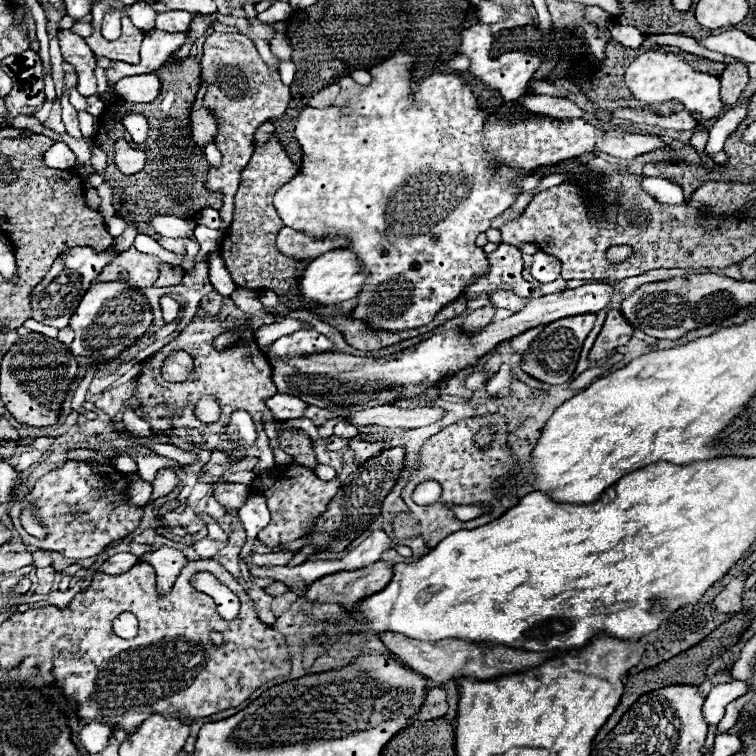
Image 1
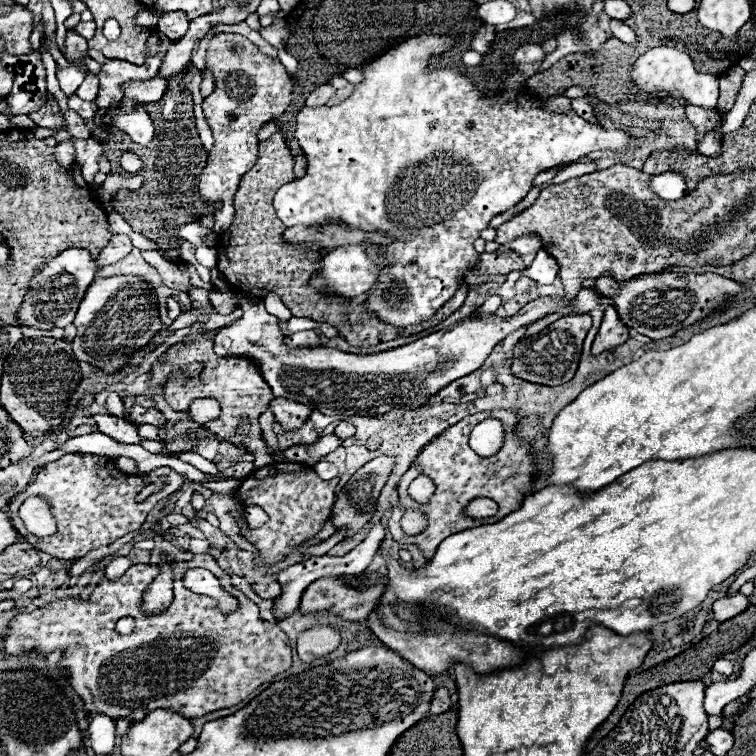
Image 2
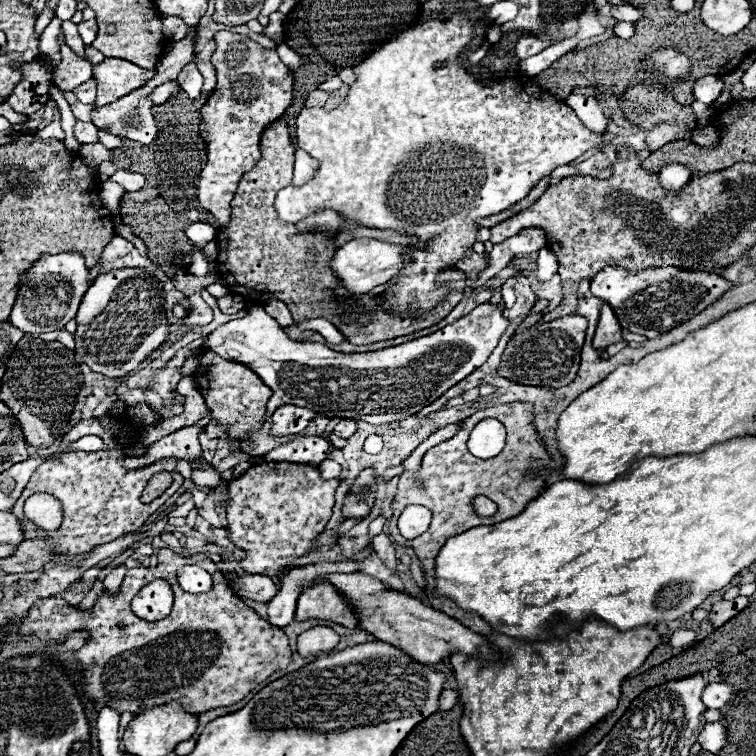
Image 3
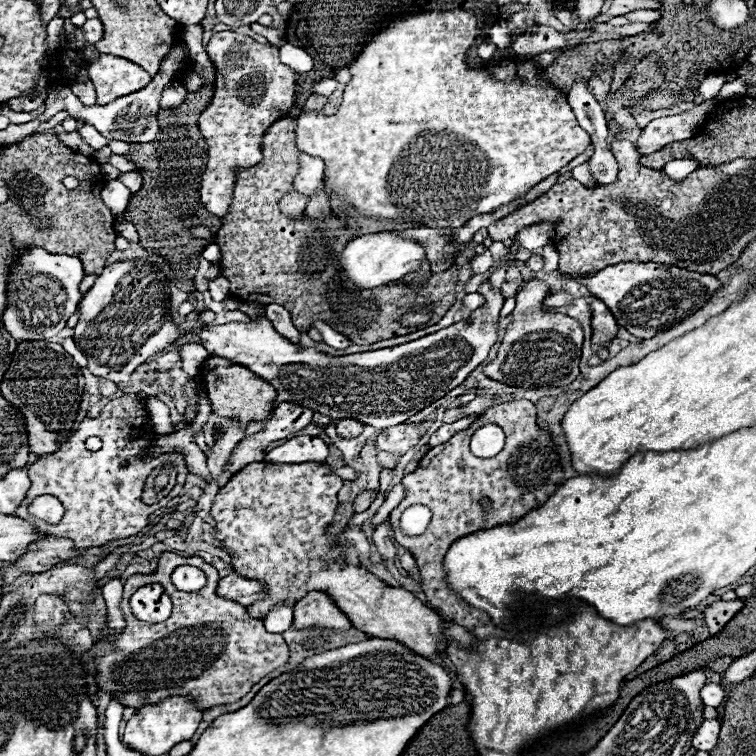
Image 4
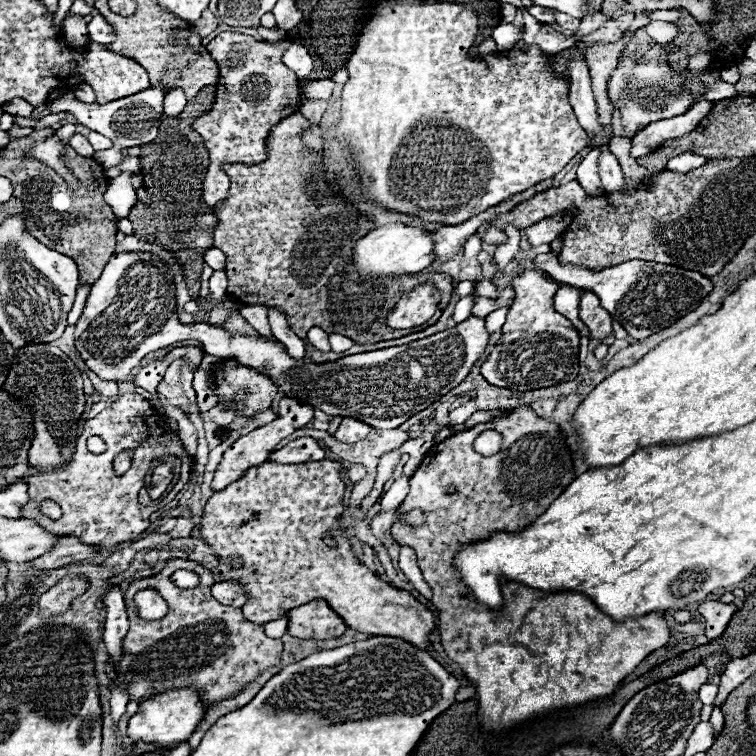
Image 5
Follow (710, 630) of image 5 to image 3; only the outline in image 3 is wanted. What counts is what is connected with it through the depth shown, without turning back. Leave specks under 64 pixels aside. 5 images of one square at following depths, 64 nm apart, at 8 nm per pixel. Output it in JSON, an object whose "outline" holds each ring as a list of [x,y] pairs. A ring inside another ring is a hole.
{"outline":[[[738,596],[734,600],[720,600],[710,610],[710,622],[718,628],[724,622],[728,622],[728,618],[734,618],[736,614],[740,614],[740,610],[744,610],[748,604],[750,600],[746,596]]]}

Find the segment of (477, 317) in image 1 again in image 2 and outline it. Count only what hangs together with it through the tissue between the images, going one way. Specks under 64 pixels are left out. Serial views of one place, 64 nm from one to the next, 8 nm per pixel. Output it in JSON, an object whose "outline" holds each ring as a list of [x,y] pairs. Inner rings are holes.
{"outline":[[[497,295],[489,297],[484,304],[476,311],[478,315],[481,314],[494,314],[501,306],[501,298]]]}

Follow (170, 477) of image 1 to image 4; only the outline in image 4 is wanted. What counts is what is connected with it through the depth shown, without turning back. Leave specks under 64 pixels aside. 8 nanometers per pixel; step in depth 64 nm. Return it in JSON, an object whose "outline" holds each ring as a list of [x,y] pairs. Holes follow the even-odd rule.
{"outline":[[[124,394],[116,400],[110,400],[98,418],[84,418],[78,430],[64,442],[54,454],[48,454],[40,460],[36,460],[30,466],[30,480],[32,486],[26,492],[26,498],[16,508],[16,516],[24,518],[28,522],[34,522],[38,526],[40,534],[56,536],[56,538],[72,538],[72,544],[76,550],[86,550],[94,546],[104,546],[108,542],[114,542],[118,538],[128,538],[138,534],[142,528],[148,526],[148,516],[156,512],[158,508],[165,506],[174,496],[180,494],[186,478],[186,462],[180,452],[164,454],[154,460],[144,460],[150,448],[150,442],[156,438],[150,418],[146,412],[146,406],[142,400],[136,398],[136,394]],[[88,436],[102,438],[102,448],[98,452],[88,452],[84,448],[84,440]],[[124,462],[130,462],[128,466],[122,466]],[[158,466],[174,466],[178,472],[184,472],[184,476],[176,476],[176,486],[161,502],[146,506],[140,500],[140,494],[144,490],[144,482],[150,476],[150,472]],[[38,494],[52,494],[56,496],[64,508],[66,514],[60,524],[44,524],[42,520],[30,516],[26,512],[28,504]]]}

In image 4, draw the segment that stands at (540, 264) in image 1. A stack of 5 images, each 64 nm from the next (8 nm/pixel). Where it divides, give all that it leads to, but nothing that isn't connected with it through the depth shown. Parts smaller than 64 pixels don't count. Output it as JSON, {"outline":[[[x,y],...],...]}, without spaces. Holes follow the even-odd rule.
{"outline":[[[552,244],[544,246],[542,258],[544,258],[544,268],[542,268],[542,272],[544,272],[544,274],[558,270],[558,252],[556,252],[556,248],[554,248]]]}

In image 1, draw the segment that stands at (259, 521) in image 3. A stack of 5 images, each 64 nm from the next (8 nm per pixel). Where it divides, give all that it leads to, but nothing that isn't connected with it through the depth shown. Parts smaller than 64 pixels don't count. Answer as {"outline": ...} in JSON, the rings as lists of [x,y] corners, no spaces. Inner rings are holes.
{"outline":[[[286,464],[286,466],[274,466],[272,470],[258,474],[256,482],[250,488],[254,492],[262,492],[268,498],[268,508],[272,514],[270,524],[258,532],[258,540],[264,546],[280,548],[282,542],[298,540],[298,538],[306,536],[308,530],[312,530],[314,520],[326,510],[326,506],[330,504],[330,500],[338,492],[340,480],[334,478],[330,482],[322,482],[316,478],[316,474],[312,470]]]}

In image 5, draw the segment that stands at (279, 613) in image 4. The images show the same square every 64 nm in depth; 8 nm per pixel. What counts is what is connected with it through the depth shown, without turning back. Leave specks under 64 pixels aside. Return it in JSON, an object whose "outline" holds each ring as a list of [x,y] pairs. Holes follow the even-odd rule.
{"outline":[[[282,614],[280,618],[264,624],[264,630],[266,630],[266,634],[268,634],[270,638],[280,638],[280,636],[286,634],[286,630],[288,630],[288,614]]]}

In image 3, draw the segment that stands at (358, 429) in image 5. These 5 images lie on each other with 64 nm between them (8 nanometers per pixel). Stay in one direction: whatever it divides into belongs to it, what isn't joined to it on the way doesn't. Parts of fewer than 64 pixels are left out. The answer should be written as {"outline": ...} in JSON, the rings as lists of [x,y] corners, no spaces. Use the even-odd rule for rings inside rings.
{"outline":[[[342,420],[342,422],[334,428],[334,434],[340,436],[340,438],[350,438],[354,432],[356,432],[356,422],[354,422],[354,420]]]}

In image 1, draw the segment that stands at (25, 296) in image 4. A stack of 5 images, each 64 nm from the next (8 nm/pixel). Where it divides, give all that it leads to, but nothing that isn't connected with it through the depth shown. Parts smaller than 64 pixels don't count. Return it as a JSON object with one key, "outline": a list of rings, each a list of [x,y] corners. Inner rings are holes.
{"outline":[[[110,246],[102,252],[96,252],[94,248],[70,248],[66,252],[62,252],[52,268],[48,270],[48,274],[44,276],[44,280],[34,286],[34,298],[30,302],[32,306],[32,318],[46,324],[46,326],[52,326],[52,328],[66,328],[68,322],[70,322],[70,316],[72,312],[76,310],[80,298],[84,296],[84,292],[92,286],[92,282],[96,280],[96,276],[102,272],[104,266],[108,266],[114,258],[118,256],[118,252]]]}

